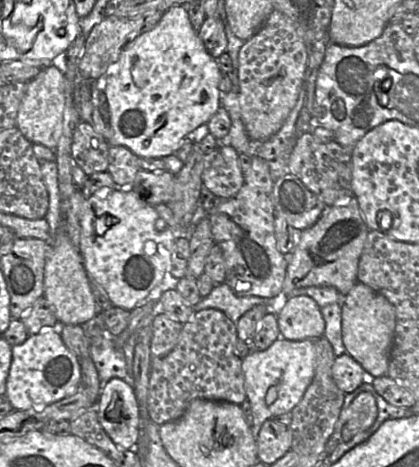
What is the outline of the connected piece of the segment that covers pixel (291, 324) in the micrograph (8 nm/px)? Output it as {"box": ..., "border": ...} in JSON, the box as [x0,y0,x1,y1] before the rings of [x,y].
{"box":[277,296,324,340],"border":[[[309,296],[289,298],[277,315],[281,337],[286,340],[316,340],[324,335],[321,307]]]}

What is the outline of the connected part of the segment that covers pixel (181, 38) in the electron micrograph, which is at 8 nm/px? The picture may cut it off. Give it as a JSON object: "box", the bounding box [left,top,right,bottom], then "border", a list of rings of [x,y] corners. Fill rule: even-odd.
{"box":[104,5,221,158],"border":[[[182,5],[167,9],[159,23],[130,42],[106,74],[110,122],[104,127],[109,145],[122,145],[143,158],[164,158],[182,145],[195,128],[207,123],[220,104],[221,70],[207,52]]]}

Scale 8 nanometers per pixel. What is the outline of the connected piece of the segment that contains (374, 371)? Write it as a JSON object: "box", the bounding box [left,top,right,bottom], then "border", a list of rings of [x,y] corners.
{"box":[342,282,396,377],"border":[[[356,282],[343,297],[342,340],[347,353],[372,377],[387,375],[396,326],[394,306],[369,286]]]}

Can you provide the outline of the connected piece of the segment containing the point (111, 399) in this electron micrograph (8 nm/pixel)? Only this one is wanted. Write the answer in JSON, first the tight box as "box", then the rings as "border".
{"box":[96,378,139,449],"border":[[[120,378],[110,379],[96,402],[98,420],[120,448],[133,449],[139,438],[139,407],[134,389]]]}

